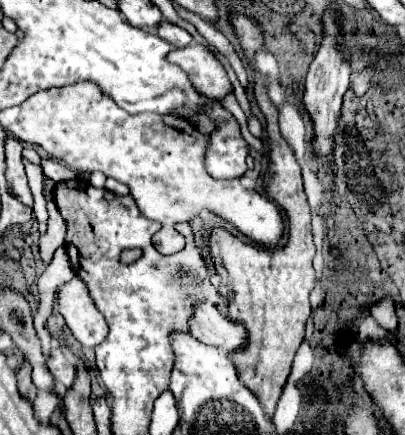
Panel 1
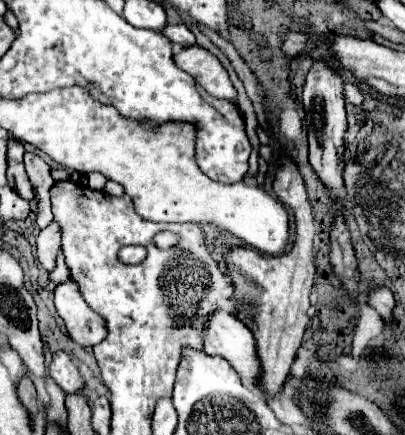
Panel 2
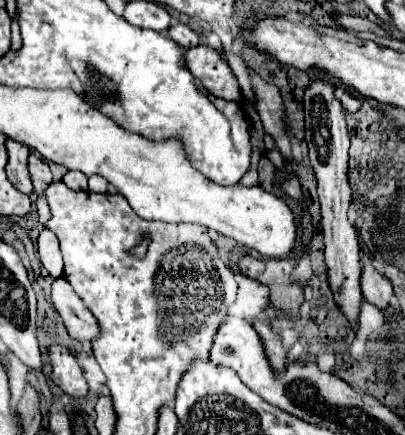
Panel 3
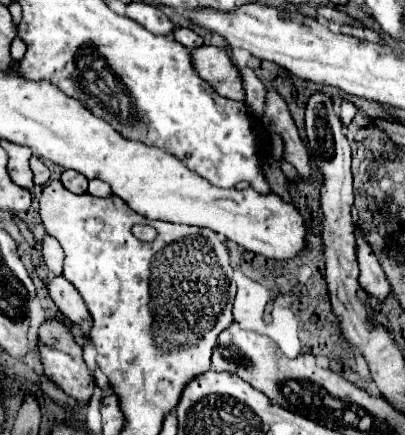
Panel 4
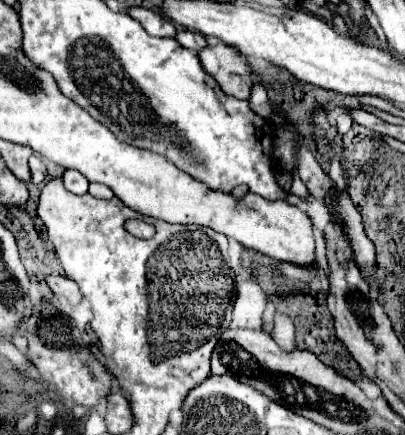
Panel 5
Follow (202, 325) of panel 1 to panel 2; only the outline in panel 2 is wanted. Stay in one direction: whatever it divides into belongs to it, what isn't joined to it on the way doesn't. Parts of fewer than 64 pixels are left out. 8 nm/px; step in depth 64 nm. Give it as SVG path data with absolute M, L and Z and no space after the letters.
M218 310L218 312L212 312L210 316L206 316L204 320L204 334L202 334L202 342L204 342L204 350L212 356L222 356L226 358L234 368L236 372L240 374L242 382L250 388L258 388L258 376L260 376L260 364L258 364L258 356L256 356L256 348L254 348L254 336L250 332L250 328L238 320L236 316L232 316L230 312L226 310Z

